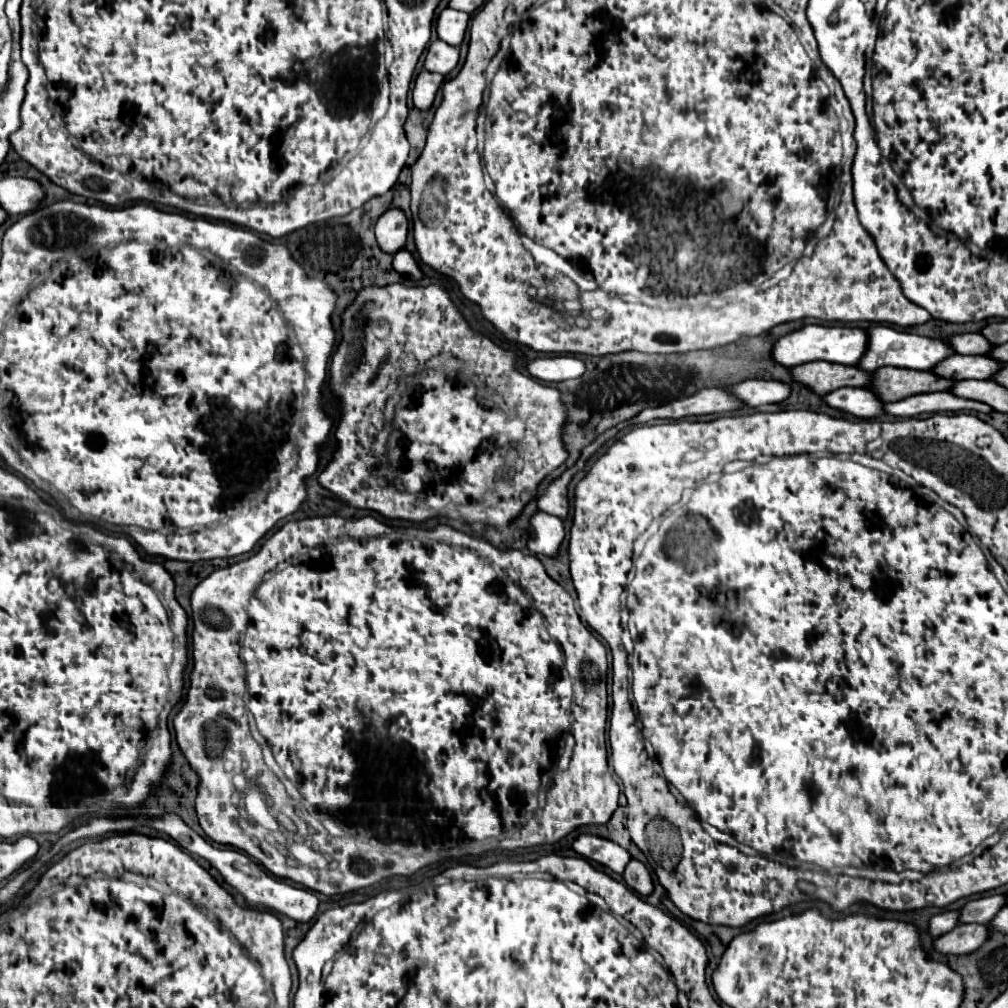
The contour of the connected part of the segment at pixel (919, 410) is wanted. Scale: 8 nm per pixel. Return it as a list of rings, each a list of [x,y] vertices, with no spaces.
[[[921,393],[893,405],[885,405],[885,413],[895,417],[917,417],[923,413],[959,413],[959,411],[975,411],[975,413],[991,413],[987,403],[963,399],[953,393]]]

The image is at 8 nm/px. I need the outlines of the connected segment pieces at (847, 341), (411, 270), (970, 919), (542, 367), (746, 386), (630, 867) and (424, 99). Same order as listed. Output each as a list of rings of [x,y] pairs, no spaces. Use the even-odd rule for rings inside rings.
[[[805,325],[777,341],[773,345],[773,359],[781,361],[781,365],[803,365],[809,361],[825,359],[829,363],[845,363],[845,365],[857,365],[861,357],[865,355],[869,345],[869,333],[861,327],[825,327],[825,325]]]
[[[399,249],[399,251],[395,253],[395,257],[393,257],[393,267],[395,267],[395,271],[397,271],[399,275],[403,275],[403,277],[409,277],[409,279],[415,279],[415,281],[419,281],[419,279],[423,277],[423,271],[421,271],[417,259],[415,259],[413,253],[409,253],[407,249]]]
[[[991,895],[969,901],[961,909],[961,923],[989,923],[1007,905],[1007,895]]]
[[[573,355],[541,357],[541,359],[529,361],[527,371],[535,379],[541,379],[547,383],[559,383],[559,381],[581,377],[585,373],[585,363]]]
[[[749,379],[741,381],[741,385],[727,387],[735,397],[747,401],[749,407],[759,407],[765,403],[781,403],[791,395],[791,387],[783,381],[763,381],[763,379]]]
[[[631,859],[631,861],[627,863],[623,877],[625,877],[625,883],[627,883],[631,889],[635,889],[637,893],[641,893],[641,895],[649,895],[649,893],[653,891],[651,873],[649,873],[649,869],[647,869],[641,861],[637,861],[637,859]]]
[[[421,71],[417,75],[415,87],[413,87],[413,103],[415,103],[415,107],[421,109],[421,111],[431,109],[441,83],[443,83],[443,75]]]

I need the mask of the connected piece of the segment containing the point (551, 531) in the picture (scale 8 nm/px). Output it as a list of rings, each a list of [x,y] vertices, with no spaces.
[[[539,511],[531,519],[531,539],[527,543],[531,553],[555,557],[561,549],[563,539],[565,539],[565,529],[559,517],[551,517],[549,513]]]

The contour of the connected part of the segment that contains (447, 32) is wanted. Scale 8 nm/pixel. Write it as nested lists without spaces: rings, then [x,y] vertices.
[[[443,9],[437,19],[437,35],[441,41],[457,47],[465,37],[467,23],[469,23],[467,13],[455,9]]]

